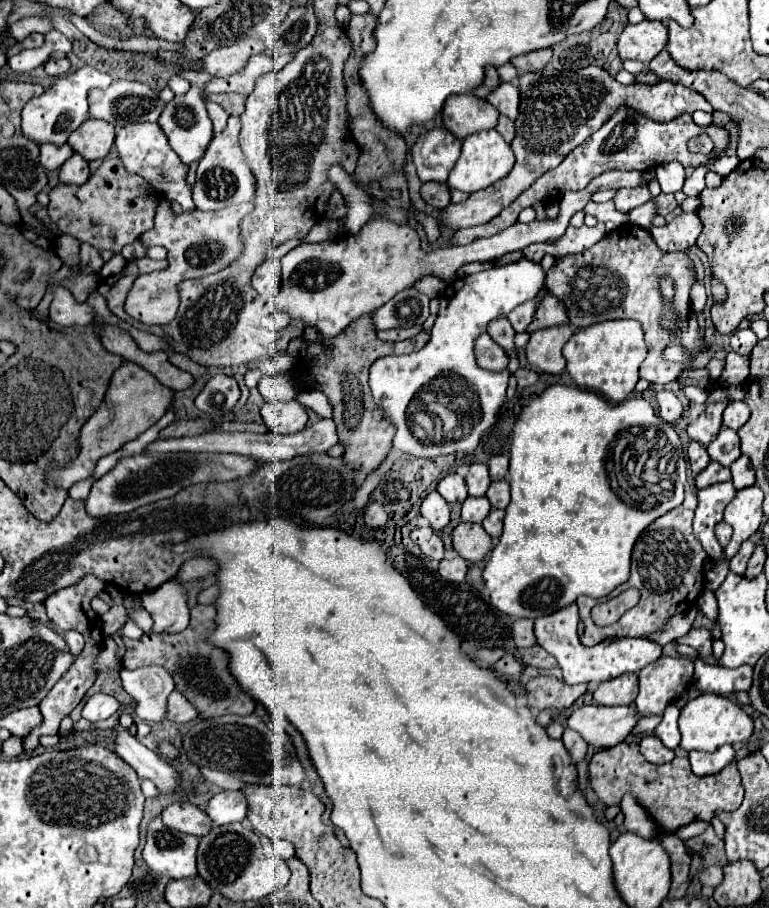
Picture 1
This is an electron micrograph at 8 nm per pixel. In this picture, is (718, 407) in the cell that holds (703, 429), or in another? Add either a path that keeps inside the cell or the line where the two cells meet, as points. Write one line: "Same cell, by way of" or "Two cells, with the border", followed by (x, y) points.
Same cell, by way of (712, 427)

